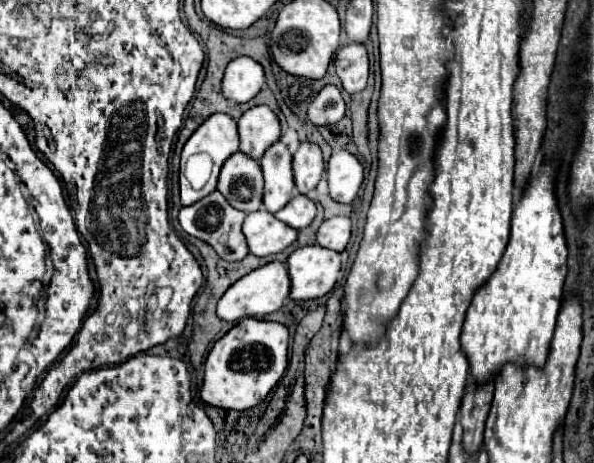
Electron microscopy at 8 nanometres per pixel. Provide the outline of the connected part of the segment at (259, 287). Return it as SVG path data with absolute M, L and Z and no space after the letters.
M271 261L251 273L247 273L239 283L233 283L217 303L217 317L223 321L239 321L245 317L263 317L283 307L289 297L289 273L283 263Z

